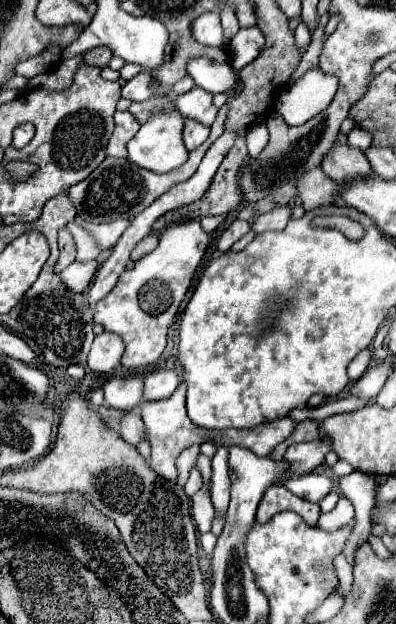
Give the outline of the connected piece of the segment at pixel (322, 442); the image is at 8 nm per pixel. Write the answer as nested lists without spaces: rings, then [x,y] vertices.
[[[322,437],[318,441],[310,441],[310,443],[290,445],[284,453],[284,461],[290,465],[290,471],[294,471],[296,475],[310,473],[318,465],[324,463],[324,457],[330,449],[332,449],[332,445],[330,445],[328,437]]]

